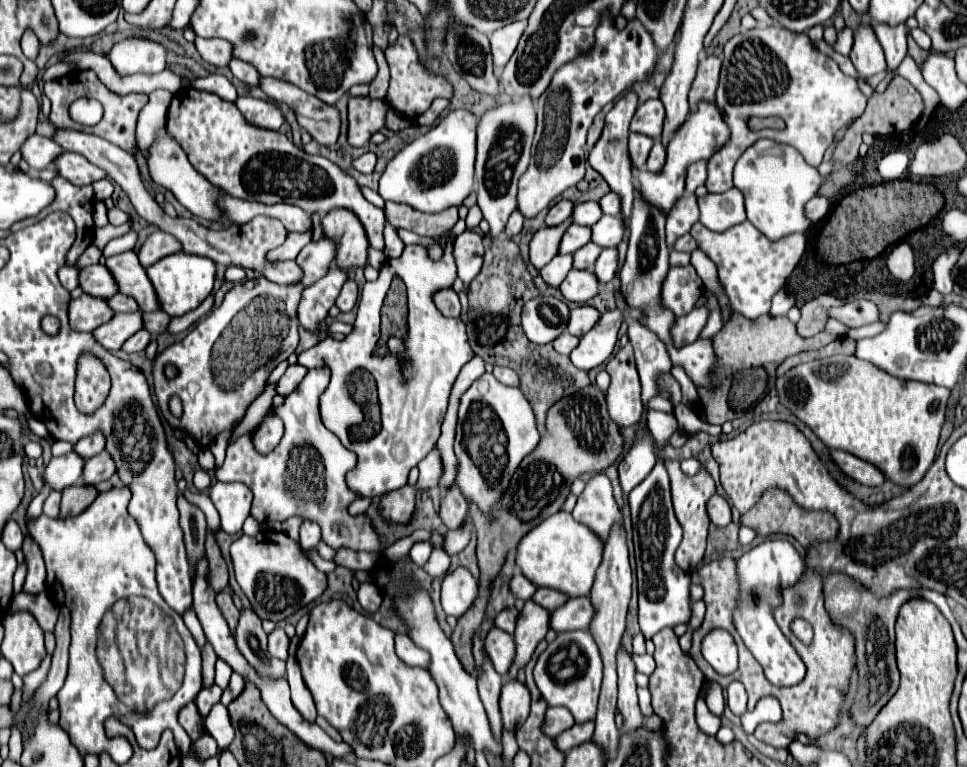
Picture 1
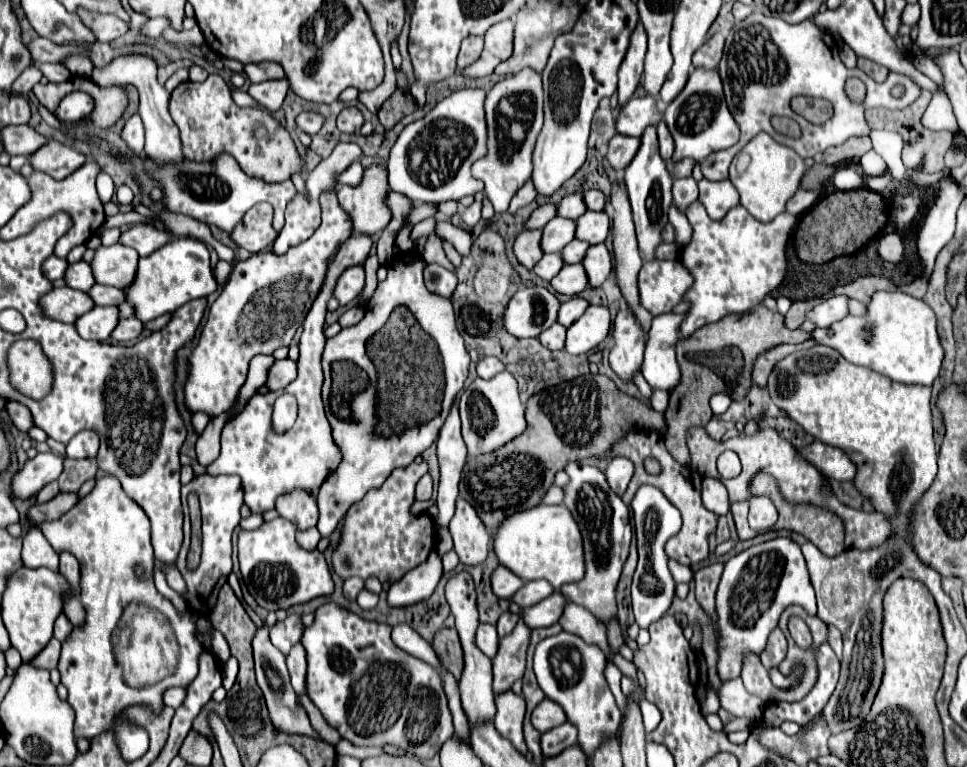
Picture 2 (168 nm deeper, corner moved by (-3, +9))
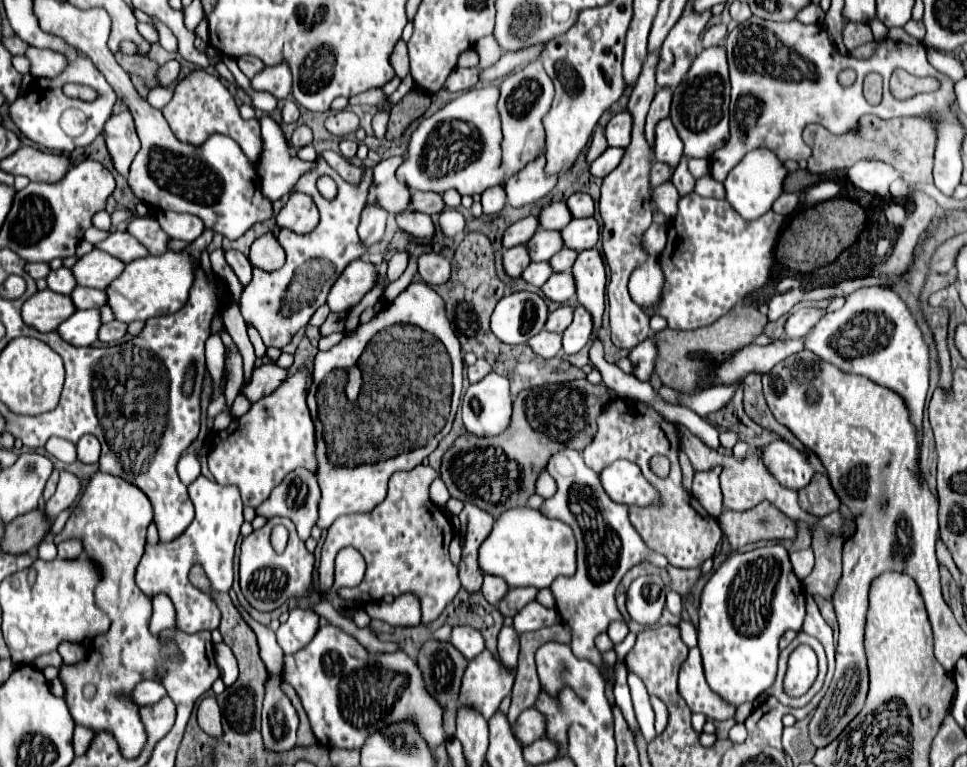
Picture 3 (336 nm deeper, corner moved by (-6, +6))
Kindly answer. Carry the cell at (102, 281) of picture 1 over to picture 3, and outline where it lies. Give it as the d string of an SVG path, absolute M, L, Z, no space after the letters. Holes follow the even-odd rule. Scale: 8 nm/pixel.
M62 267L62 269L56 269L50 273L50 279L48 281L48 289L56 291L56 293L64 293L64 295L70 295L74 289L76 289L76 277L70 269Z

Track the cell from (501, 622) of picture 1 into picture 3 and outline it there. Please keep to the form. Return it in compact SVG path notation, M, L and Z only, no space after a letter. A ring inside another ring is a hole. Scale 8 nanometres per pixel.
M512 625L502 627L498 635L498 655L506 667L516 667L518 663L518 649L520 649L520 637L514 631Z

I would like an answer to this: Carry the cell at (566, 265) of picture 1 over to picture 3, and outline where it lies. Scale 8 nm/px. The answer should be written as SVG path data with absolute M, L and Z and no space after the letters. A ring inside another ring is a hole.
M540 261L540 263L530 263L530 265L526 267L526 271L522 273L522 277L524 277L528 283L532 283L532 285L542 287L542 283L546 283L552 273L554 273L554 271L552 271L550 263L548 263L548 261Z

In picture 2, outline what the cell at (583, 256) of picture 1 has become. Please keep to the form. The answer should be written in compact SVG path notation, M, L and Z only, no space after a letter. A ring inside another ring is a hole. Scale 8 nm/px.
M571 240L571 244L567 244L567 246L563 248L563 252L561 252L563 262L565 262L565 264L577 264L577 262L581 262L583 256L585 256L585 252L587 252L587 248L589 248L587 242Z

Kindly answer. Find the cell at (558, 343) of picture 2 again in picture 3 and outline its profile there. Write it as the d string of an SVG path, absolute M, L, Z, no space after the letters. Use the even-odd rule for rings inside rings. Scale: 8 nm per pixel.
M540 331L538 335L534 335L528 345L538 353L542 355L544 359L548 357L556 357L562 349L562 335L558 333L550 333L550 331Z

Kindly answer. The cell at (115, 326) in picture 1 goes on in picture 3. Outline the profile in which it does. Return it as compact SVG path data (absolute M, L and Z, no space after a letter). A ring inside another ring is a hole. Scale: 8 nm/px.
M86 309L76 311L72 317L68 317L56 331L72 345L92 345L98 341L98 331L102 327L100 311L98 309Z

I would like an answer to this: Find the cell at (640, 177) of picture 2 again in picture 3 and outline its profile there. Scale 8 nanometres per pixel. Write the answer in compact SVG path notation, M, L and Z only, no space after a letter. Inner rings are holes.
M658 89L658 93L652 101L652 107L648 111L648 117L646 117L646 127L644 127L644 135L646 135L650 149L654 149L654 127L660 119L668 117L670 101L672 101L672 91L670 89Z

